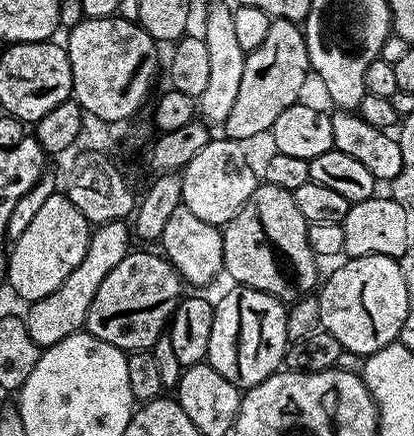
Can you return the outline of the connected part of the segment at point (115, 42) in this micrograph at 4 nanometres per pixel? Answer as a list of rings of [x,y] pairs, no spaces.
[[[112,17],[109,19],[88,19],[79,20],[76,27],[70,28],[71,35],[65,40],[69,65],[73,73],[73,85],[71,94],[76,103],[83,108],[84,112],[101,117],[105,121],[130,120],[131,115],[139,111],[139,106],[147,99],[151,86],[155,83],[155,70],[159,67],[159,51],[154,39],[145,33],[138,22],[127,19]]]

